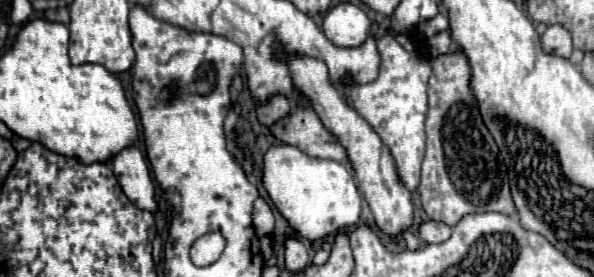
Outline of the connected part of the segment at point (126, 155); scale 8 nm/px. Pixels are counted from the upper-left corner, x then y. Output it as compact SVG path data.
M135 145L119 151L111 159L111 167L113 167L113 173L117 175L119 185L123 187L125 195L139 209L147 209L147 211L157 209L153 181L149 177L149 167L147 167L141 151Z

